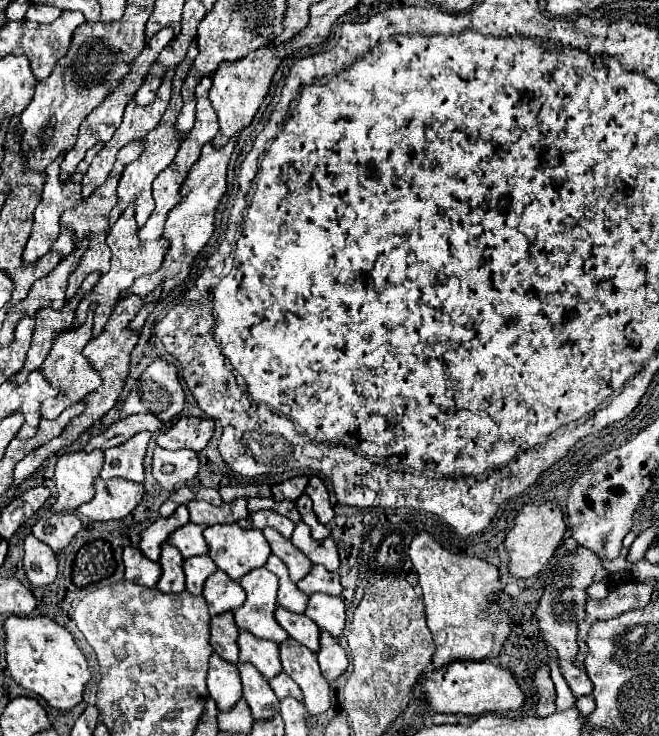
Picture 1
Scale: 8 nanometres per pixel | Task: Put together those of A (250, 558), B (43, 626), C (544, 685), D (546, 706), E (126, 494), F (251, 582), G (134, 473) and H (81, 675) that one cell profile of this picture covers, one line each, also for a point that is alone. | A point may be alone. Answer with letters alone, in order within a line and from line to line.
A
B H
C D
E
F
G

